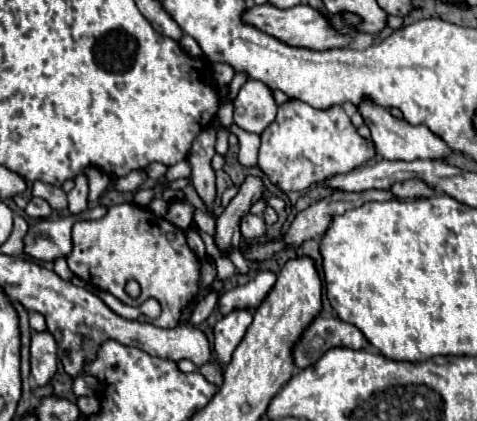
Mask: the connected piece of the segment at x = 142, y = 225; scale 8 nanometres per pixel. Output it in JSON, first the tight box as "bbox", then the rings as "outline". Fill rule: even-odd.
{"bbox":[68,205,200,327],"outline":[[[112,205],[108,213],[98,221],[76,221],[72,227],[74,249],[68,257],[70,271],[96,285],[102,291],[110,291],[126,305],[138,307],[148,297],[154,297],[162,305],[158,319],[140,315],[140,323],[154,323],[156,327],[176,327],[182,307],[198,293],[200,261],[188,249],[186,235],[164,217],[156,217],[150,209],[136,205]],[[128,279],[136,279],[142,287],[138,299],[130,299],[124,291]]]}

